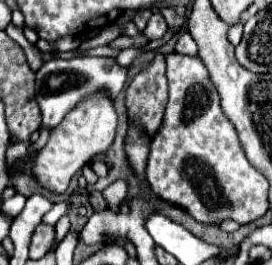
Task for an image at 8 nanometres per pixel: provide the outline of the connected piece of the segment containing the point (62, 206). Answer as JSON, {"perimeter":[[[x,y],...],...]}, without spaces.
{"perimeter":[[[69,200],[59,202],[59,204],[55,204],[55,206],[53,206],[45,216],[43,216],[43,222],[45,222],[45,224],[55,226],[55,224],[57,224],[57,220],[59,220],[61,216],[69,214],[69,210],[71,210],[71,202],[69,202]]]}

